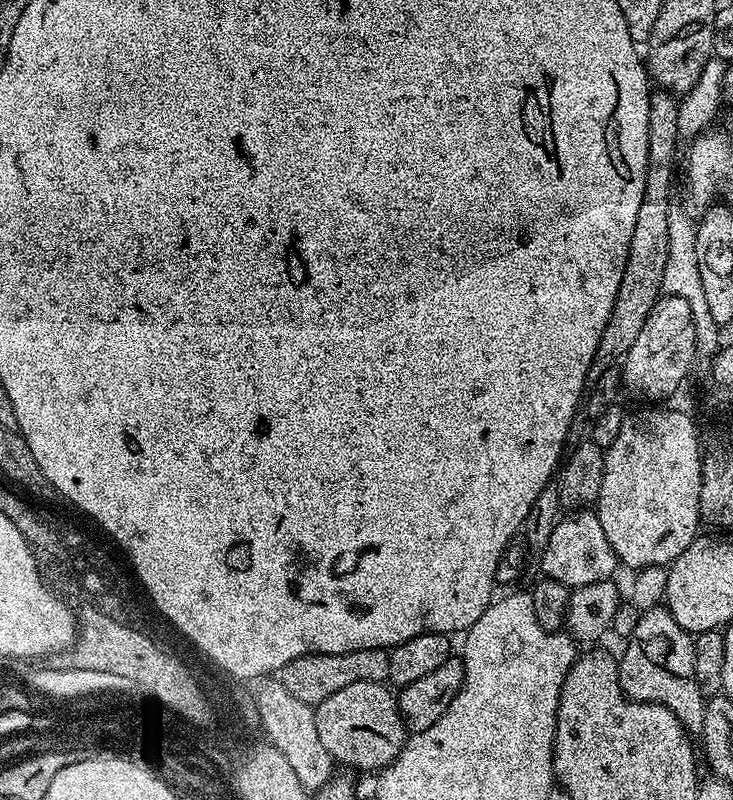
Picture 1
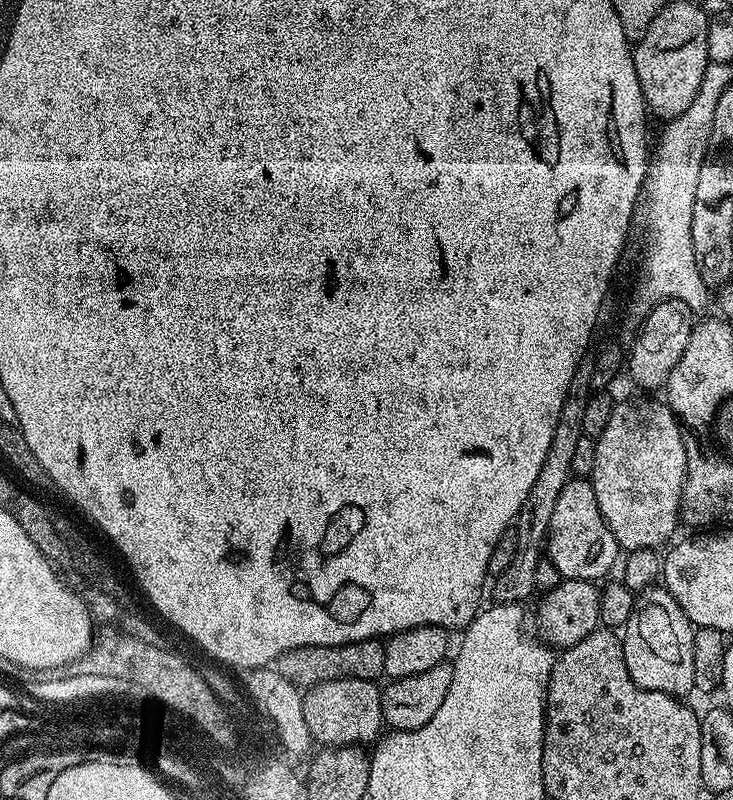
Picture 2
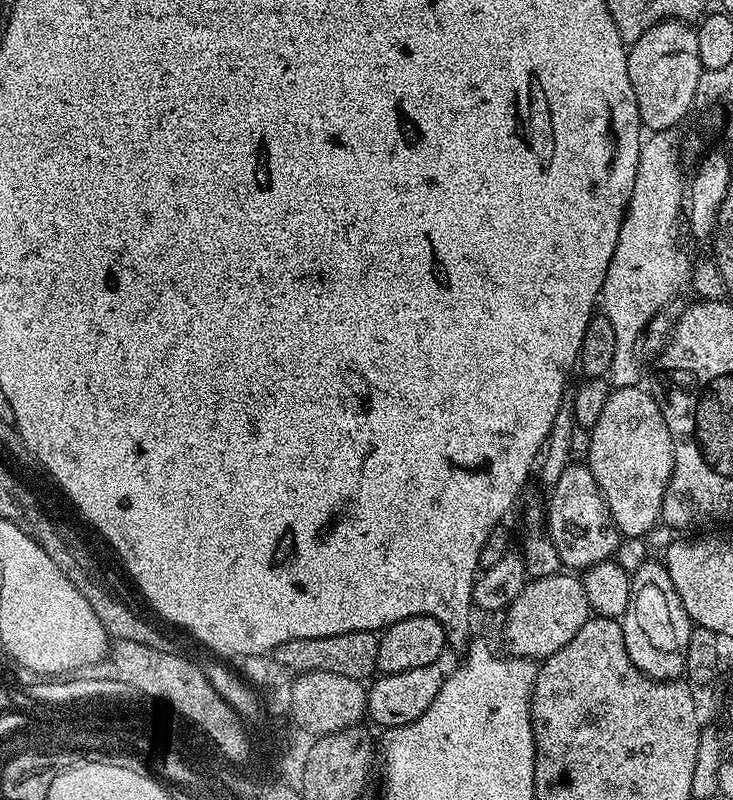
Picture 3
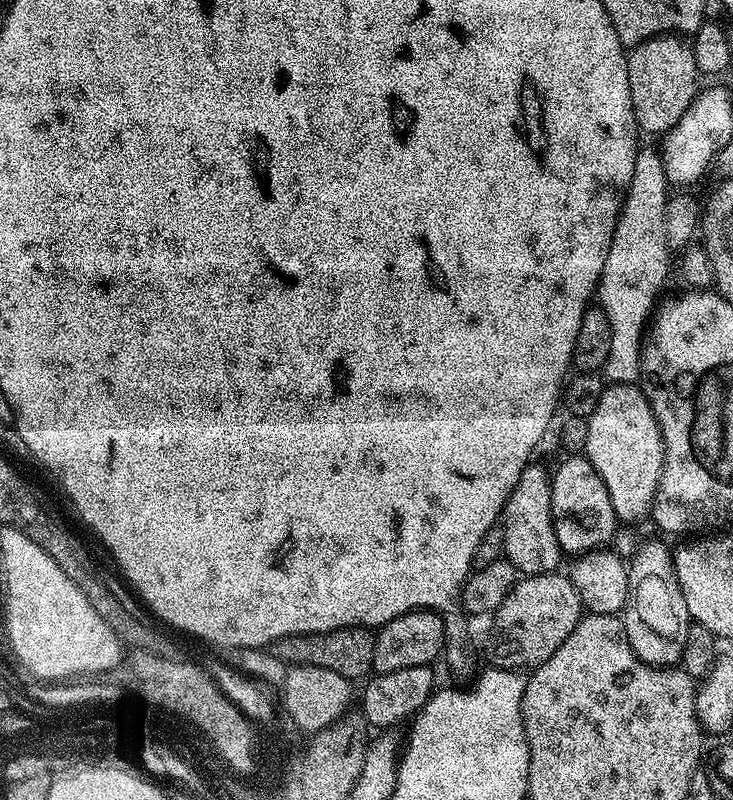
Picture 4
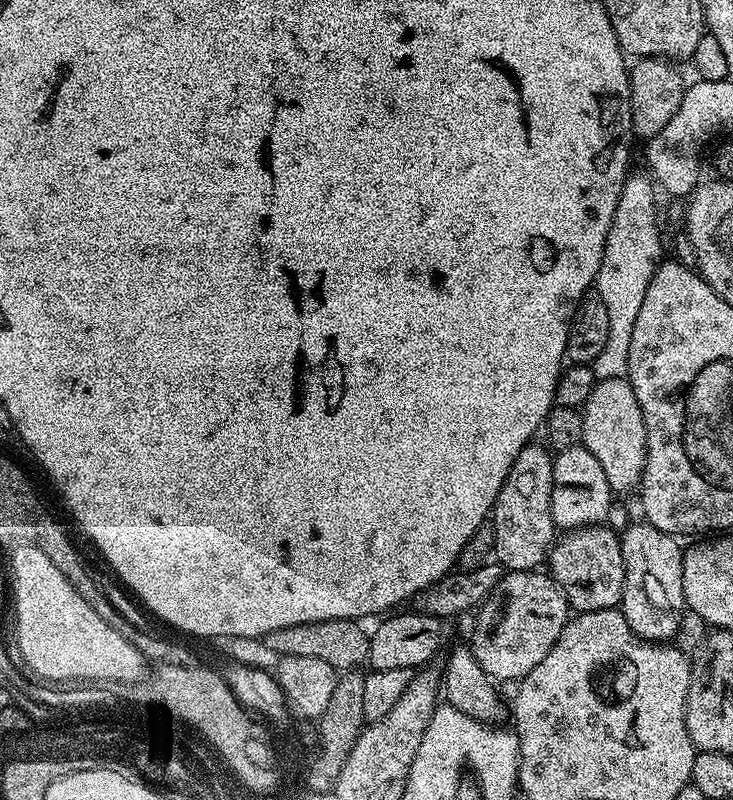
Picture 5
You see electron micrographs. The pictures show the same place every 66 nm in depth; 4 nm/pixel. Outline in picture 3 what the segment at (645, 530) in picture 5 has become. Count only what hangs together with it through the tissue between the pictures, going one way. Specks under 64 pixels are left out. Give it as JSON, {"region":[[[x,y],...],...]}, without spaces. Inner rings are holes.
{"region":[[[648,560],[631,573],[632,597],[622,617],[624,641],[628,643],[630,662],[653,678],[680,678],[685,675],[684,651],[690,642],[693,622],[684,613],[682,598],[674,590],[667,563]]]}

